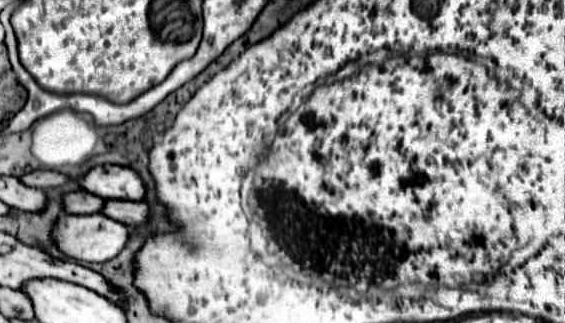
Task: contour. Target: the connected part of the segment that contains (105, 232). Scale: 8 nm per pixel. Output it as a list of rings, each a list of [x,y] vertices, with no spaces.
[[[60,213],[58,219],[54,221],[50,237],[54,245],[70,259],[102,263],[112,259],[116,253],[120,253],[120,249],[124,249],[124,245],[128,243],[128,227],[112,221],[110,217],[104,217],[102,213],[92,213],[92,215]]]

